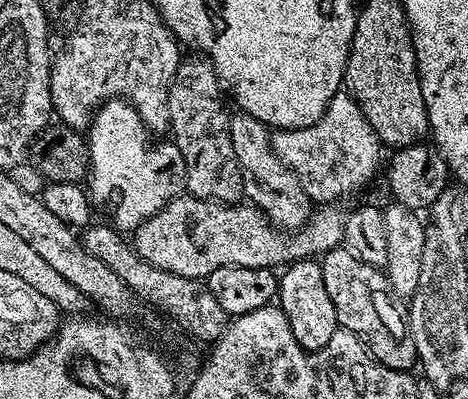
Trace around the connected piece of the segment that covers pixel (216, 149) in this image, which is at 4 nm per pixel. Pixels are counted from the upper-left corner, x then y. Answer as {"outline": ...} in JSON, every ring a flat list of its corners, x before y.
{"outline":[[202,54,180,59,175,77,167,91,169,94,170,135,175,135,173,148,187,163,186,191,221,204,238,204,244,199,243,172,231,137,232,113,223,105,225,96,215,66]]}

